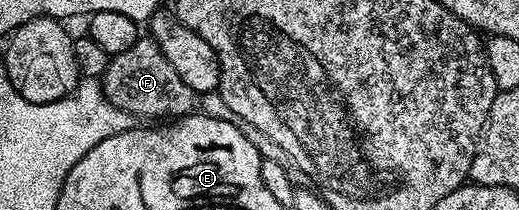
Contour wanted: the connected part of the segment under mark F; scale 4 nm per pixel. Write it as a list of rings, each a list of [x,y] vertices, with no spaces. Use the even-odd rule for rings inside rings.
[[[151,37],[136,39],[126,53],[111,56],[102,76],[102,86],[105,97],[133,117],[149,115],[152,121],[168,121],[173,117],[193,114],[198,107],[197,92],[192,91],[182,77],[178,77],[174,65],[166,61],[166,53],[162,53]]]

